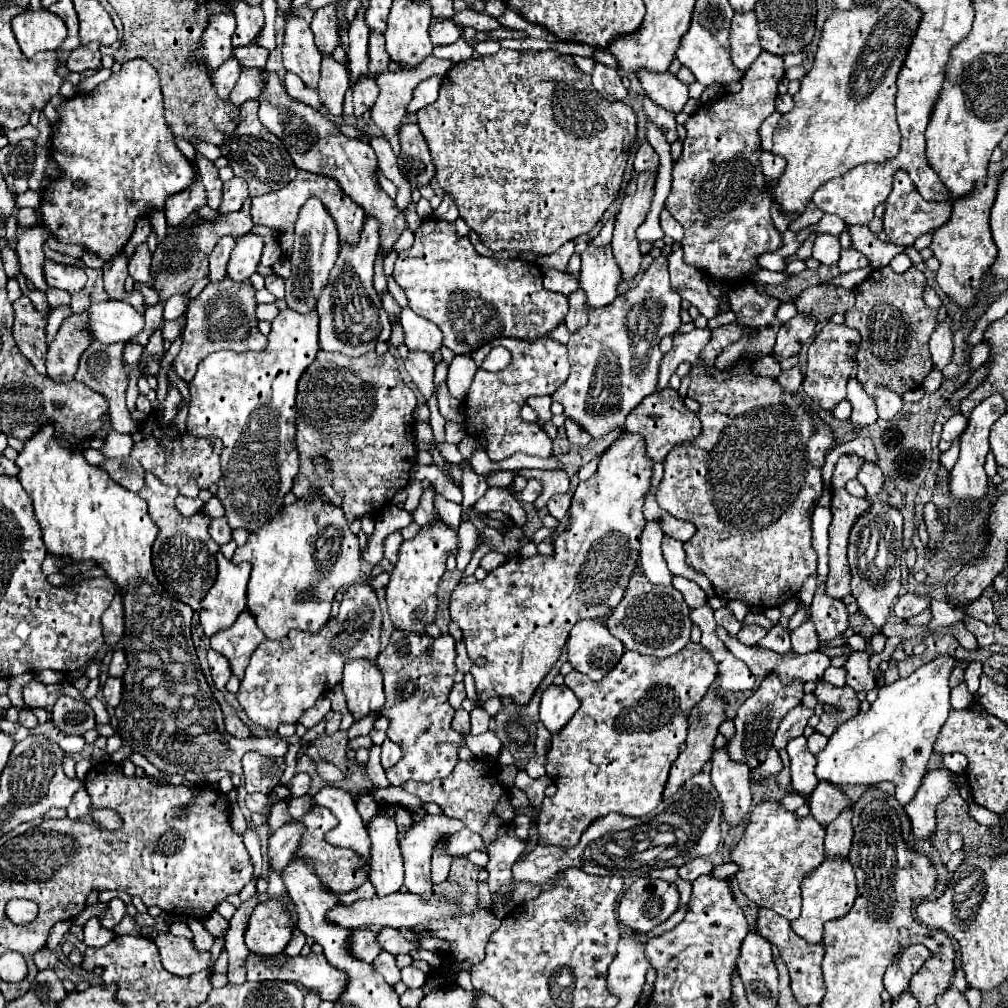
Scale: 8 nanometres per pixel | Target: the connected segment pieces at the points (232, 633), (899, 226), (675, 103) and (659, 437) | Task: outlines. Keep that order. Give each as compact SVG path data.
M245 610L229 630L221 630L211 638L211 648L219 654L223 654L229 664L233 674L241 680L243 672L249 664L251 654L263 640L263 632L255 624L255 618Z
M895 172L893 180L893 192L887 198L887 208L883 214L883 224L885 224L885 234L891 238L893 244L899 246L909 246L913 244L915 238L919 238L925 232L933 232L941 228L949 218L951 218L951 202L927 202L919 196L915 184L911 184L911 178L907 172Z
M641 70L641 72L637 72L637 78L639 78L641 86L645 88L647 96L671 114L679 114L683 110L685 102L689 100L687 86L683 82L679 82L677 76L671 72L655 74L655 72Z
M659 390L651 396L647 396L643 400L643 404L639 404L639 408L635 408L627 420L625 420L625 430L627 432L637 432L645 438L647 442L647 454L653 462L665 462L667 454L671 452L671 448L679 446L679 444L687 444L691 440L695 440L701 434L701 422L697 418L695 412L691 412L685 404L683 398L671 390Z

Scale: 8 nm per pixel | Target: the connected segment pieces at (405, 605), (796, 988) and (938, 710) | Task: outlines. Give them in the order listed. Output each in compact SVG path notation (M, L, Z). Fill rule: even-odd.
M441 520L423 526L421 532L413 540L405 540L399 550L399 562L391 574L391 580L385 588L387 592L387 608L395 630L401 632L417 632L427 634L425 626L435 622L437 612L437 584L445 572L445 560L449 554L457 554L457 532L445 526Z
M761 908L759 918L757 918L757 934L767 938L771 944L775 944L781 952L781 958L785 960L791 976L791 990L801 1006L811 1006L819 1004L823 1000L825 988L823 988L823 976L821 976L821 960L823 960L823 944L807 944L803 938L799 938L791 926L789 920L781 918L773 910Z
M943 654L919 666L909 678L879 688L879 698L871 704L871 710L867 714L859 712L855 718L841 724L825 750L817 754L817 778L837 786L871 786L871 778L891 780L897 784L899 804L907 806L921 786L933 744L949 716L949 676L955 666L957 658L953 654Z

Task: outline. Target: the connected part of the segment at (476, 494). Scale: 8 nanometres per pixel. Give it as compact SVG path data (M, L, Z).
M466 463L462 469L462 513L467 513L466 510L474 506L475 502L484 496L488 488L485 476L473 472L473 469Z

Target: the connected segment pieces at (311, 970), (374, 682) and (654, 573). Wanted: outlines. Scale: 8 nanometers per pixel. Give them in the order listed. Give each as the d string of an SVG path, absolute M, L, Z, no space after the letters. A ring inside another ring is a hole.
M251 954L247 960L247 980L249 982L263 982L263 980L285 980L285 982L299 982L303 984L309 992L317 992L321 1000L333 1002L335 998L341 996L341 992L347 986L347 972L339 972L339 968L331 966L323 954L309 954L307 958L295 956L287 958L285 954L281 956L271 956L271 958L261 958Z
M347 660L341 688L343 688L343 694L347 698L347 710L353 714L355 722L369 716L369 714L377 714L377 718L381 716L381 708L383 708L383 700L385 700L385 696L383 696L383 676L381 676L379 668L375 666L375 662Z
M647 522L643 536L641 536L641 550L639 550L641 552L641 570L651 584L669 586L673 576L661 554L661 538L663 538L663 534L661 534L659 524Z

